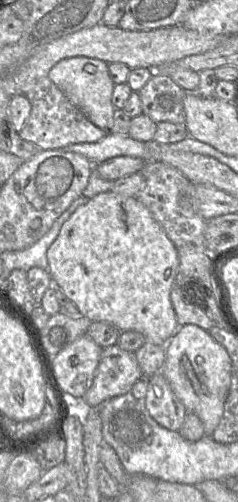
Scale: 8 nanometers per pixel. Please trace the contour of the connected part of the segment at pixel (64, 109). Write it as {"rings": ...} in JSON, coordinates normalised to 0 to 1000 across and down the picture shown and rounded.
{"rings":[[[202,151],[160,159],[105,191],[130,205],[130,223],[76,267],[92,277],[151,287],[172,299],[256,297],[294,287],[408,283],[450,267],[382,245]]]}

